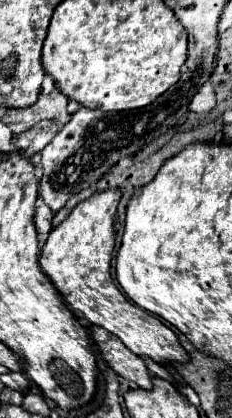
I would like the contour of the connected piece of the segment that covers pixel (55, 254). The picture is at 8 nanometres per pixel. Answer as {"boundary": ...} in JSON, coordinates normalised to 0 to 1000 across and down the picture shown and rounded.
{"boundary":[[[466,450],[336,483],[302,517],[216,555],[207,579],[181,593],[172,636],[241,679],[250,699],[328,761],[362,761],[388,775],[483,794],[603,856],[655,856],[681,871],[810,866],[810,842],[776,828],[767,804],[672,756],[569,727],[474,665],[474,627],[491,603],[491,522],[517,474],[517,450]]]}

